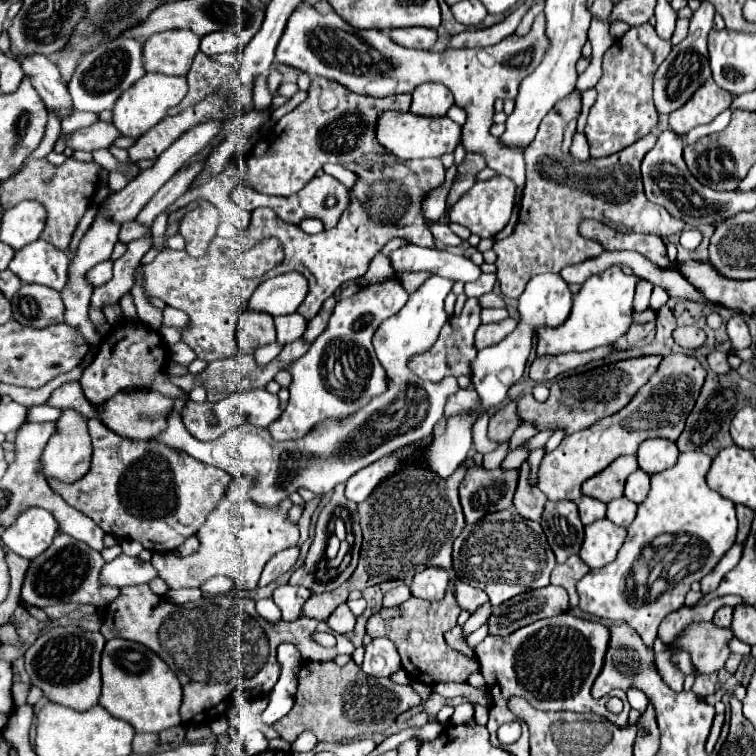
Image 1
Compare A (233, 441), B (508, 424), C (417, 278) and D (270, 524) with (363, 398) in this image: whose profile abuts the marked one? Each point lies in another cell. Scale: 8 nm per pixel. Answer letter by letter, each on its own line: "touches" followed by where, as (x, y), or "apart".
A: touches (369, 401)
B: apart
C: touches (402, 285)
D: apart

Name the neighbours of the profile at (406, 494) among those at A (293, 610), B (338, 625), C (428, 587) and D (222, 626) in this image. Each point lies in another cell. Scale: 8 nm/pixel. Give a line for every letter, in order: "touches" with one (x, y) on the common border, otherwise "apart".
A: touches (305, 603)
B: touches (334, 610)
C: touches (427, 567)
D: touches (313, 618)

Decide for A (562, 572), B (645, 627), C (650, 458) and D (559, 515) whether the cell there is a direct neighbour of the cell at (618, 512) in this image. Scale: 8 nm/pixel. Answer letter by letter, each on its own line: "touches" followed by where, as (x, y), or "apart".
A: apart
B: touches (635, 516)
C: apart
D: apart

